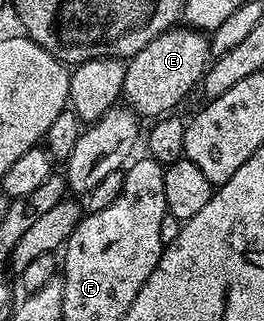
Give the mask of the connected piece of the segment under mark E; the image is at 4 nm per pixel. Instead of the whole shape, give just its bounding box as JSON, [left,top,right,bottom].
[123,28,211,120]

